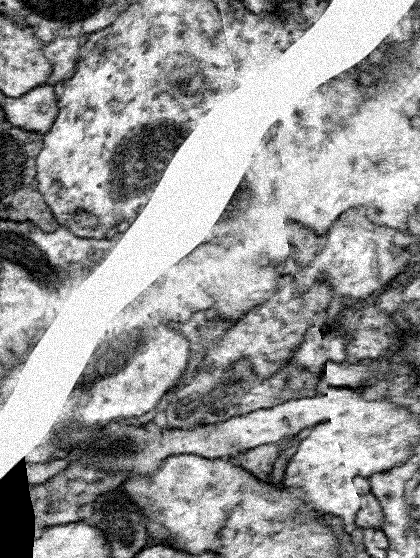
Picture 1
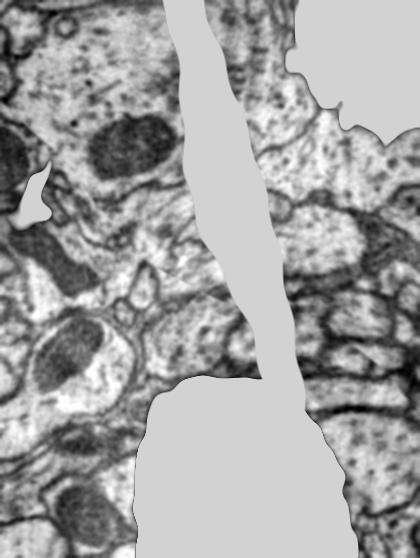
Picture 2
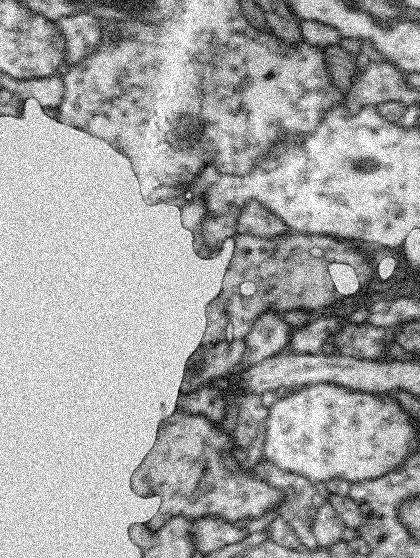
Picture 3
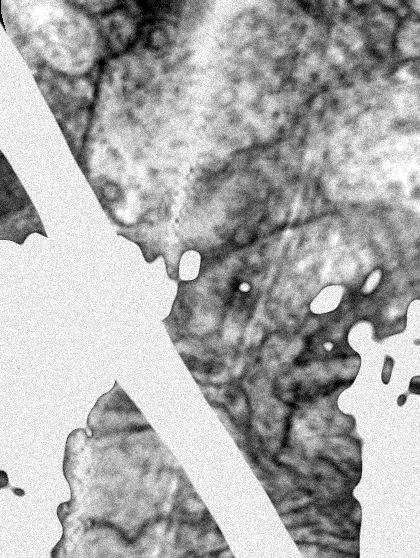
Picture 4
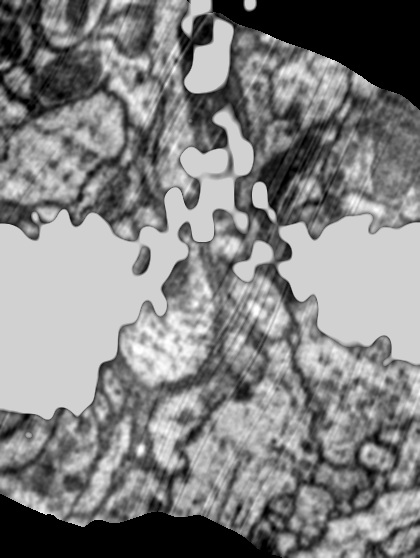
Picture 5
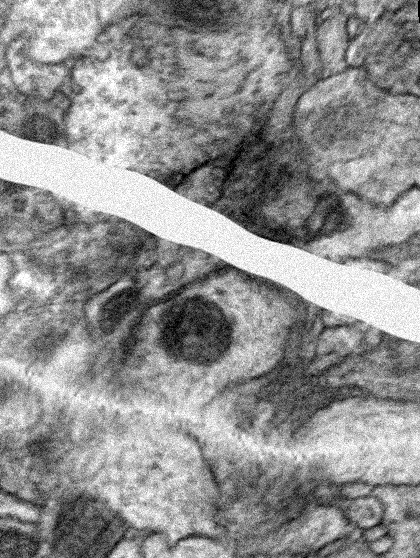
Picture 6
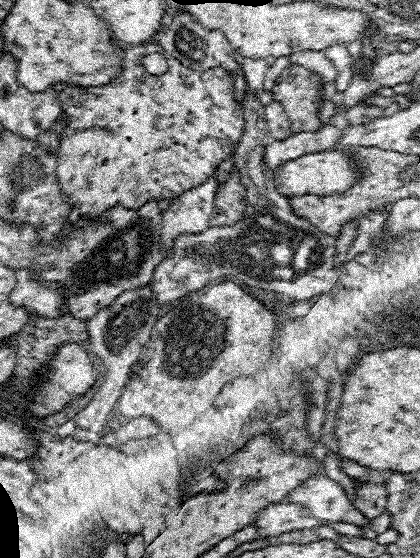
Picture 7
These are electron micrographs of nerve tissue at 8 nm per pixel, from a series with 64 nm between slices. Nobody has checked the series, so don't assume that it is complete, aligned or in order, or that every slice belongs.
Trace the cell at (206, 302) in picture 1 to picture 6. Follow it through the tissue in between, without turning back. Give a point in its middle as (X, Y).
(201, 188)

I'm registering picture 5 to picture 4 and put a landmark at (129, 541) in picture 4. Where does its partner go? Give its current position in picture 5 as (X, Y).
(1, 126)

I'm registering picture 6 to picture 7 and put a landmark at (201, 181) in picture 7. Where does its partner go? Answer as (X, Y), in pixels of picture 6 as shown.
(220, 150)

